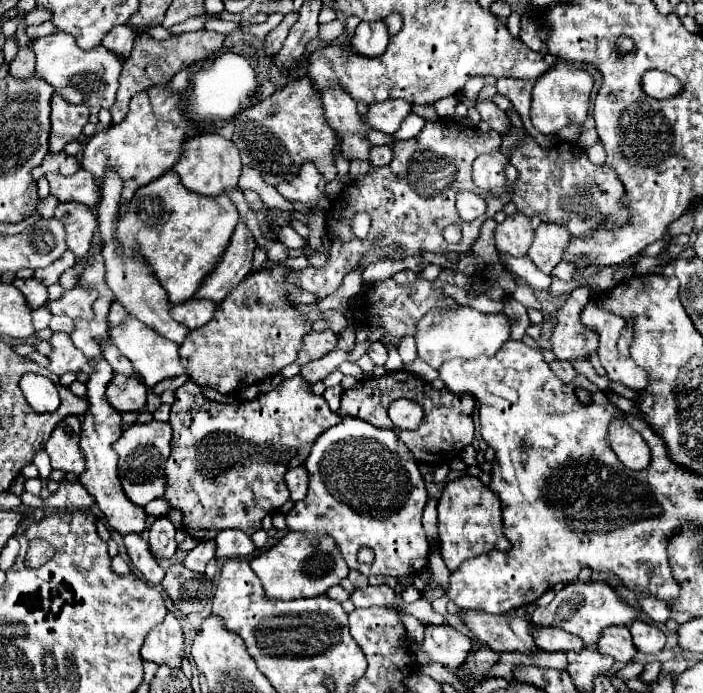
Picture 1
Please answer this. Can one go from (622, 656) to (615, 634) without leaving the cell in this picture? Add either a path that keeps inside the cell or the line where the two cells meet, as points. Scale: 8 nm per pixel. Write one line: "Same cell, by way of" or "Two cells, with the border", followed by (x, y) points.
Same cell, by way of (623, 646)

